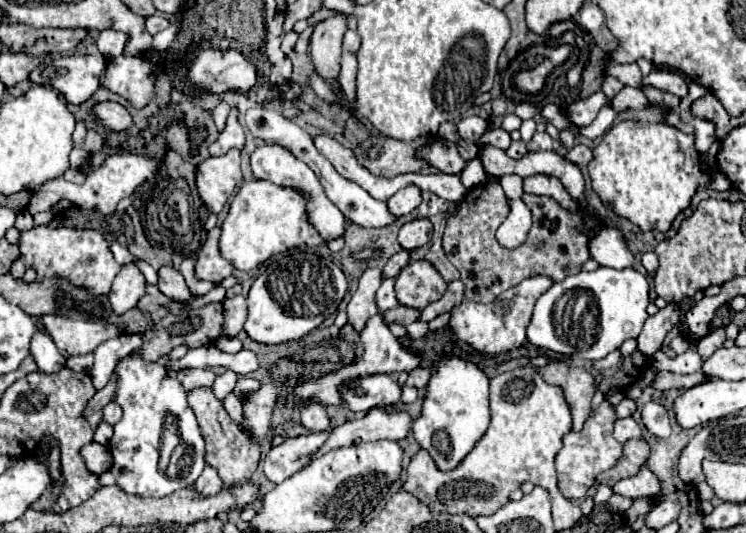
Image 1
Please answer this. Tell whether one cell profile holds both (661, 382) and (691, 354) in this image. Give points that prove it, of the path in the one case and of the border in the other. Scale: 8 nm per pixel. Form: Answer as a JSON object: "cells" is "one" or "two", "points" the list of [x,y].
{"cells":"two","points":[[658,371],[667,371],[678,375],[694,374],[702,371]]}

